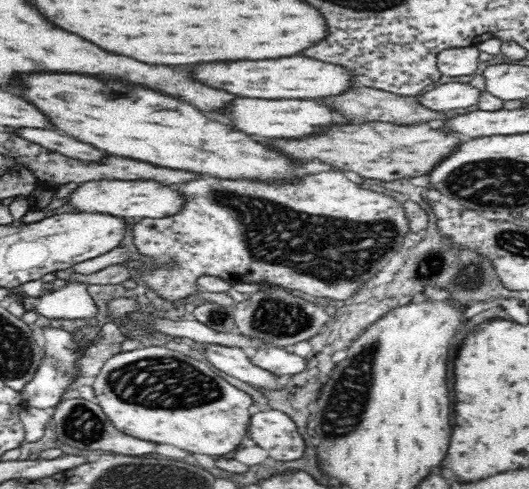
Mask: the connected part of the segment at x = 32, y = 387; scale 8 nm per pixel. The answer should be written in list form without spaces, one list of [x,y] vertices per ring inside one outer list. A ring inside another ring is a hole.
[[[60,328],[45,329],[43,334],[45,344],[42,347],[42,362],[34,372],[32,380],[28,380],[28,384],[19,393],[27,402],[27,406],[41,409],[55,407],[63,400],[66,390],[78,377],[77,362],[84,356],[84,348],[74,334]]]

